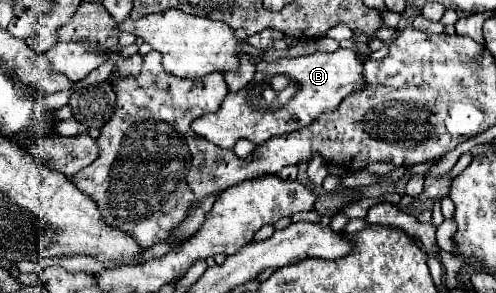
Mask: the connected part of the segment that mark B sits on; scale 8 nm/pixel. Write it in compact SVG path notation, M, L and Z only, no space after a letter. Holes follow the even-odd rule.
M339 49L335 53L317 51L307 57L279 59L273 63L261 61L249 85L245 85L237 93L229 93L215 113L205 113L203 117L195 119L191 123L191 129L199 137L205 137L207 141L213 141L223 149L233 149L237 139L249 139L251 143L261 145L269 137L303 129L305 125L311 125L321 113L337 109L339 103L349 93L359 91L363 87L365 81L361 73L363 73L363 63L355 57L353 49ZM277 75L285 75L293 83L291 85L295 87L293 97L283 101L277 99L279 93L271 89L271 81Z

